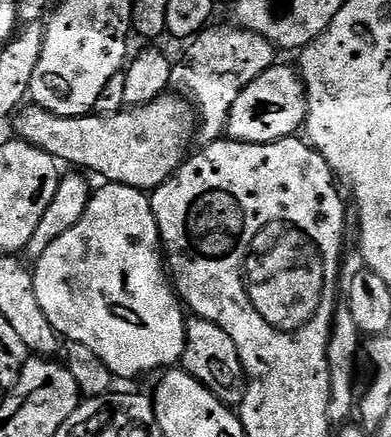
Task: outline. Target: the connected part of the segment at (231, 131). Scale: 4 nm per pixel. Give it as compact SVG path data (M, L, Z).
M294 66L271 67L257 81L245 85L241 97L229 109L225 135L238 143L272 143L298 136L307 122L307 89Z

